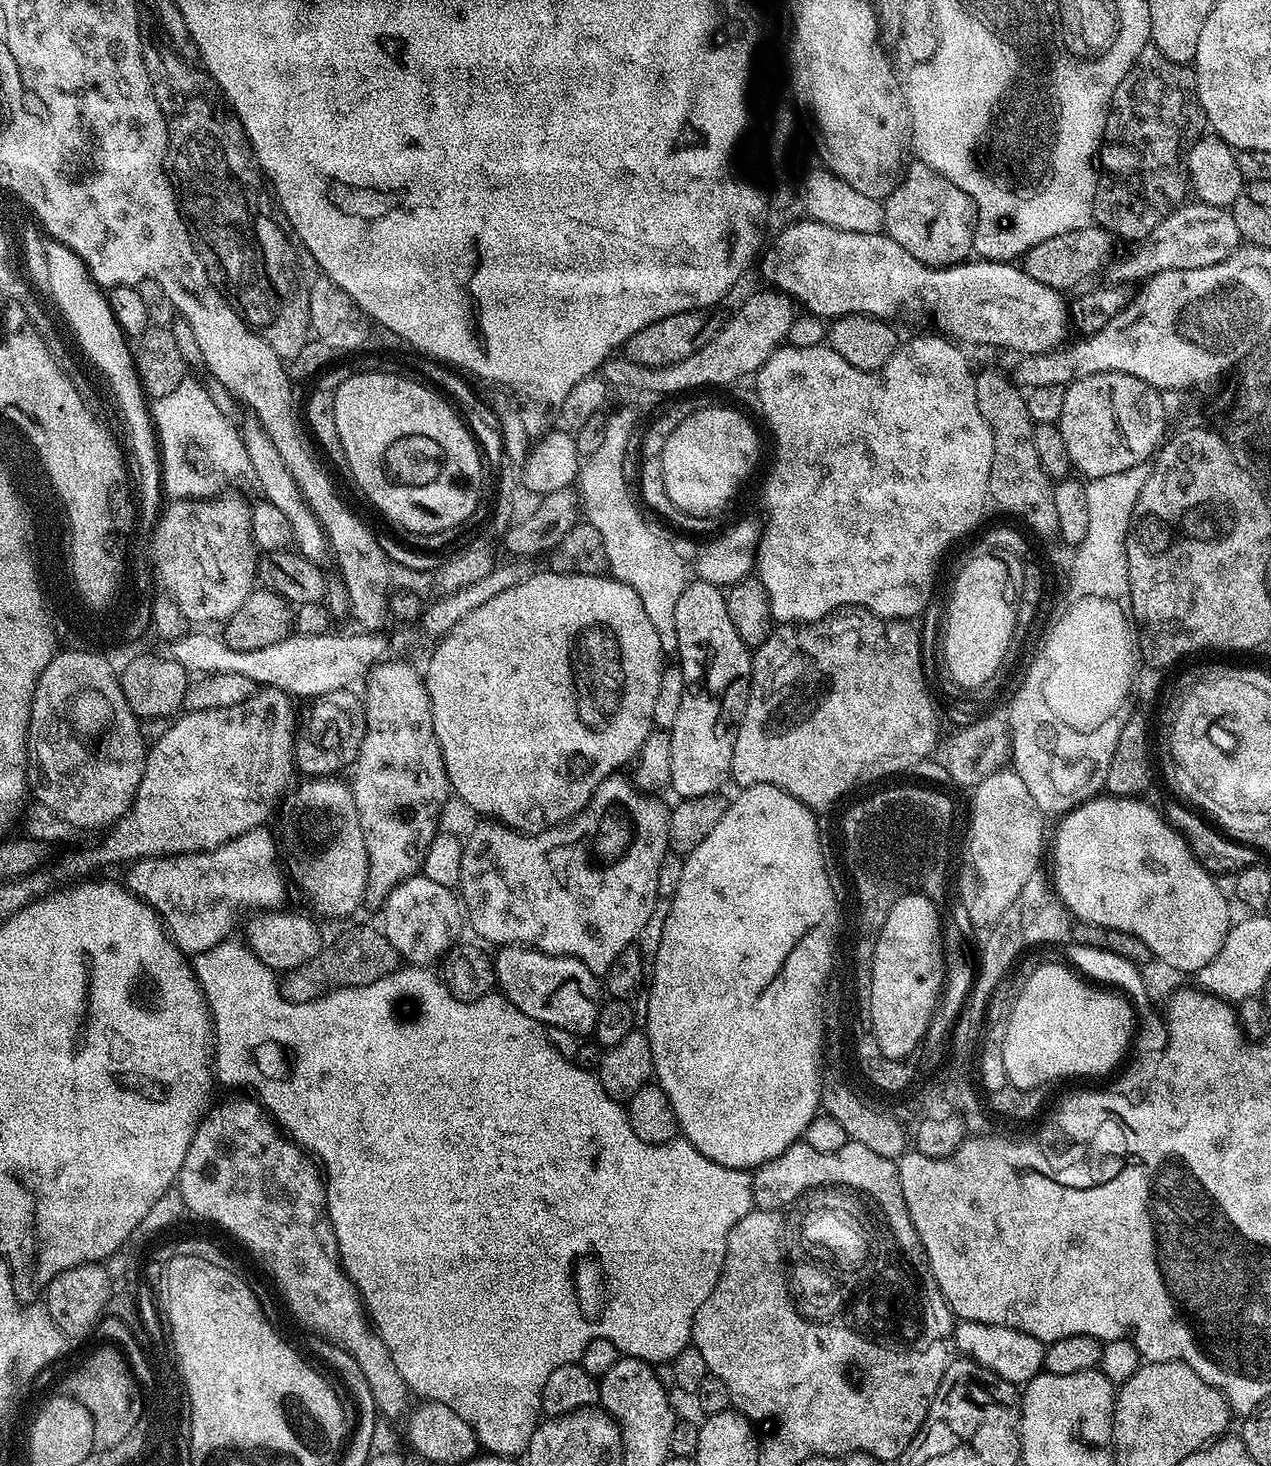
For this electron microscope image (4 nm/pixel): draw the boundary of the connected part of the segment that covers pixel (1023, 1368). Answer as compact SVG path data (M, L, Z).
M961 1320L953 1327L951 1343L961 1357L975 1361L1017 1386L1027 1384L1043 1371L1045 1345L1038 1338L1010 1326L994 1326L977 1320Z

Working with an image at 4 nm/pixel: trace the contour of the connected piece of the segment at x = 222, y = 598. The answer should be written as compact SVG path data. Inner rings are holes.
M225 498L177 499L159 513L150 541L150 560L155 575L164 583L163 591L182 610L192 626L212 626L226 622L246 602L257 583L256 562L258 549L252 542L252 531L248 525L248 512L235 508Z

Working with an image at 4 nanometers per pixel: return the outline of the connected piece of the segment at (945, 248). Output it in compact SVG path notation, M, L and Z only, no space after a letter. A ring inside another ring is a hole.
M912 162L907 165L902 179L896 188L883 201L884 206L884 227L883 231L893 240L902 246L918 262L922 262L931 268L948 268L951 264L965 263L973 255L972 243L974 242L974 230L976 229L976 205L972 199L950 178L942 178L938 170L919 162Z

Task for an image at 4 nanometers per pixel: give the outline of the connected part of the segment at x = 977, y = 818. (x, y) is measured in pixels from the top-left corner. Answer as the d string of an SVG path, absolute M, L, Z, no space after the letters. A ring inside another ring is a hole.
M1001 770L990 774L981 784L977 784L972 796L972 821L968 824L968 841L966 846L972 852L972 870L976 872L976 882L1006 882L1010 884L1010 894L1018 897L1018 892L1040 868L1040 855L1046 852L1046 836L1044 840L1045 813L1030 798L1030 790L1026 790L1026 782L1014 770Z

